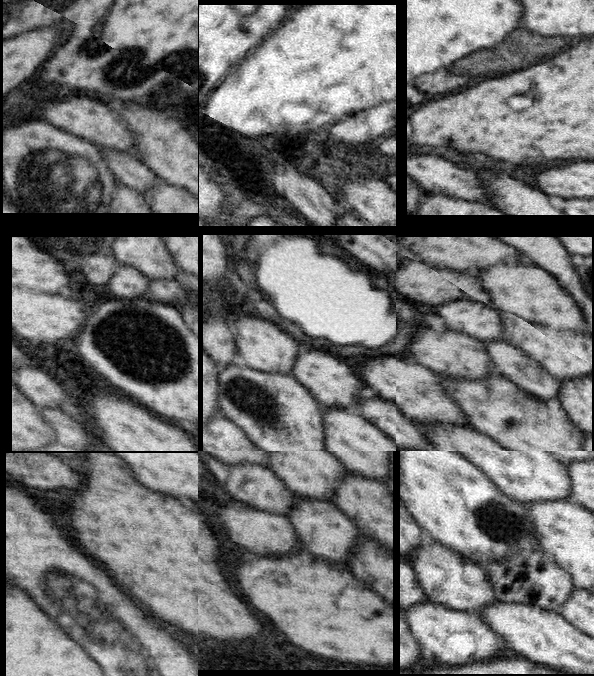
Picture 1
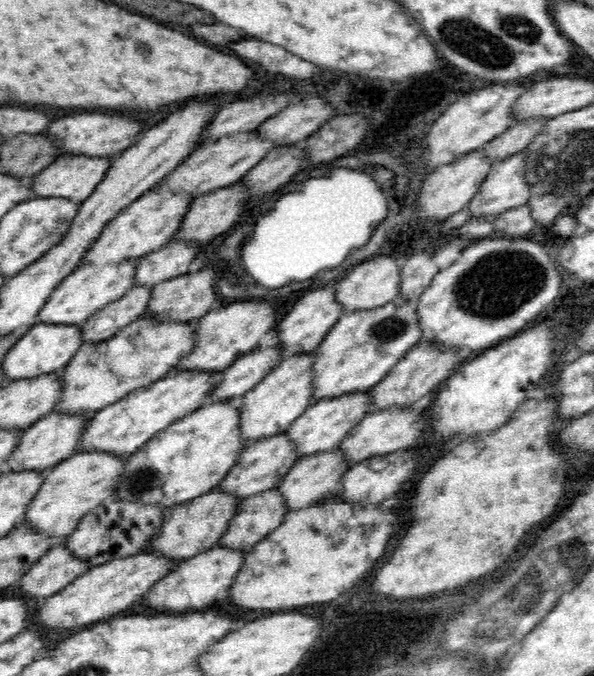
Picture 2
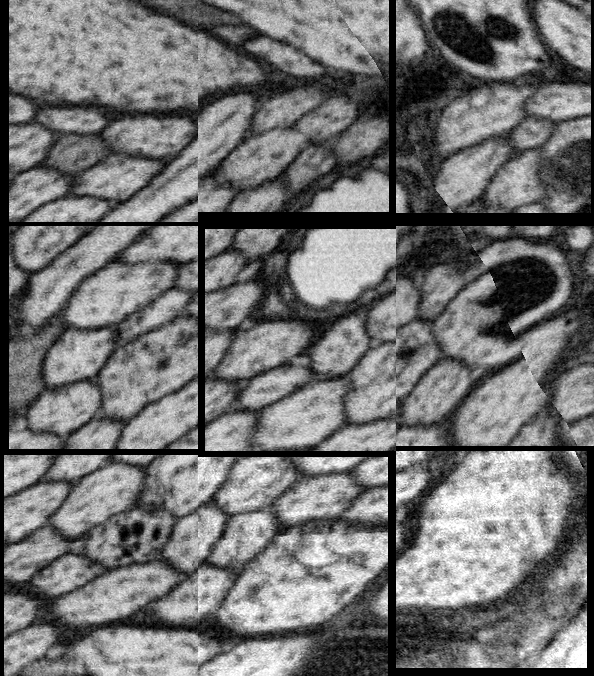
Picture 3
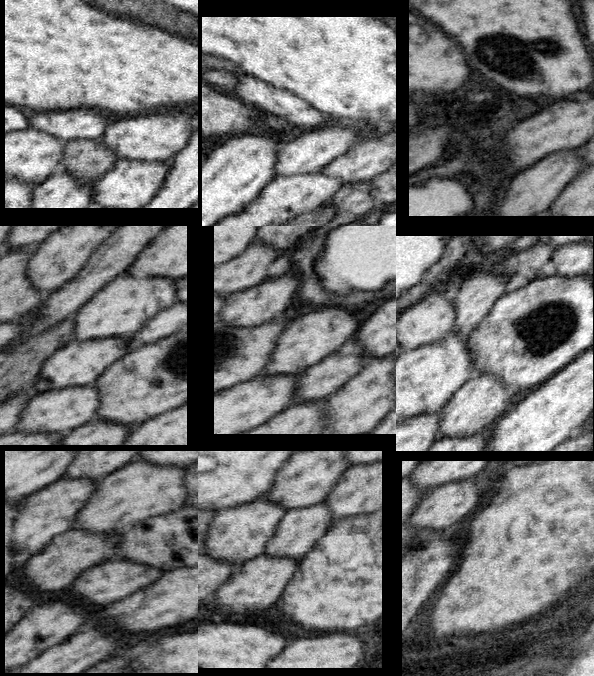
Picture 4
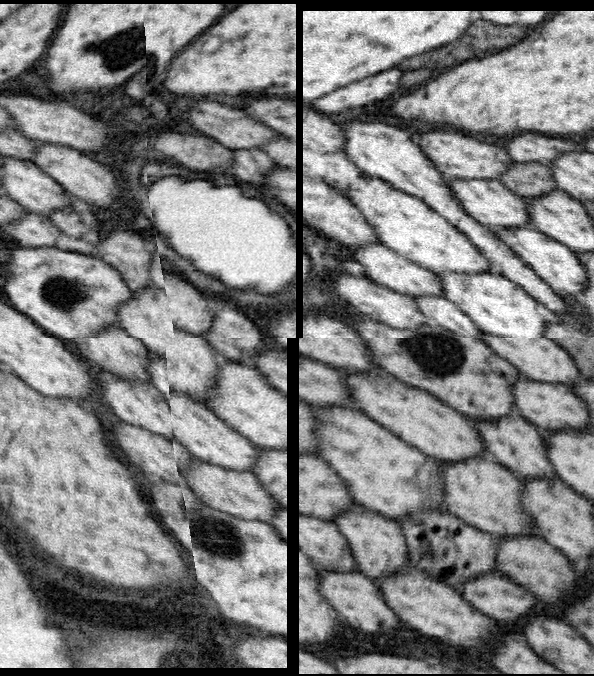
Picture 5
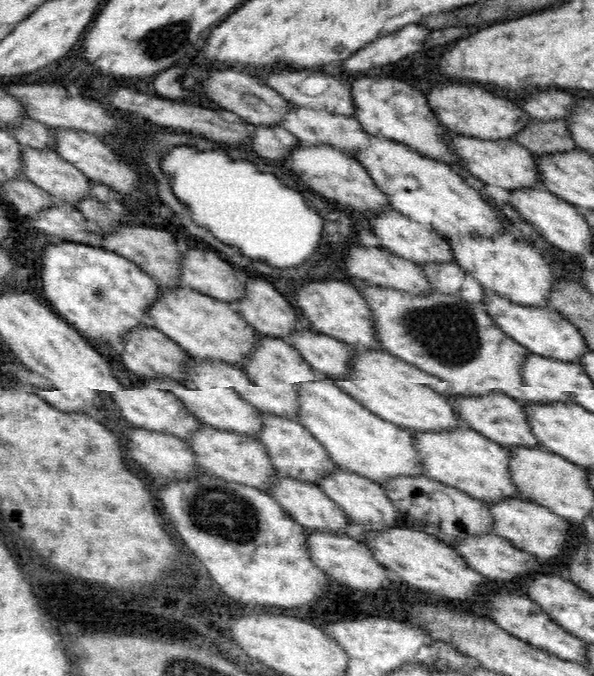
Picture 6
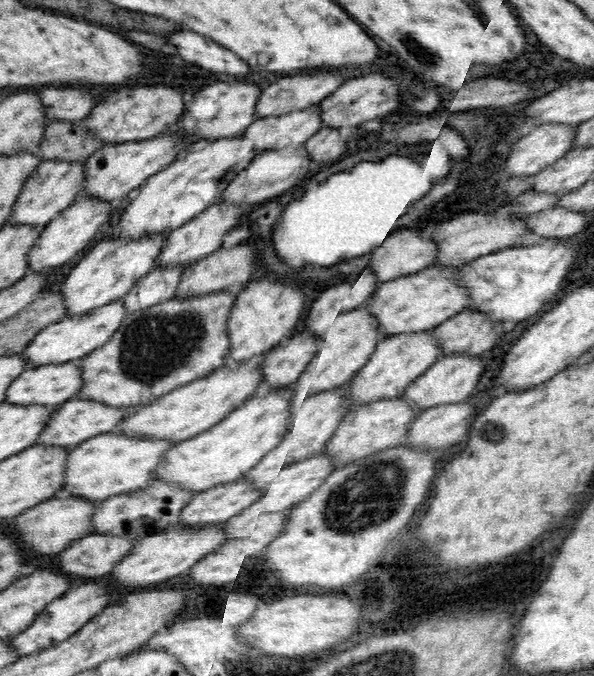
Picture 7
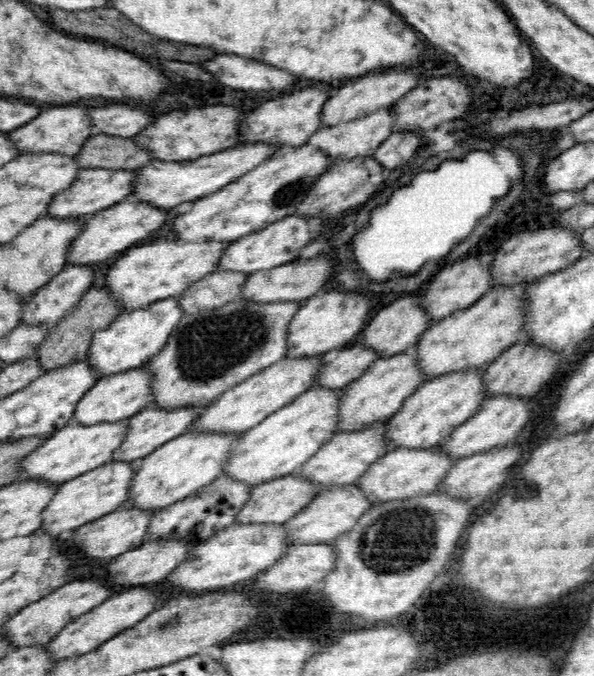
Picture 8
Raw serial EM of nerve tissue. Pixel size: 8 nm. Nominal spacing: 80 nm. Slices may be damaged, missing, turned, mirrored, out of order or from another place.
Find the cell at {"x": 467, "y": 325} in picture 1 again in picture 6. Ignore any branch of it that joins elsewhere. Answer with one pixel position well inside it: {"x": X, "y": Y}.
{"x": 414, "y": 243}

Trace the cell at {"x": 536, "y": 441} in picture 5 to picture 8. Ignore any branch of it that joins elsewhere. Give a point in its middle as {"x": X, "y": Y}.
{"x": 146, "y": 432}

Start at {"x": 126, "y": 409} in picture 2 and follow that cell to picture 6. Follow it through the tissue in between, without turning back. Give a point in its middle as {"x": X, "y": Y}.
{"x": 401, "y": 400}

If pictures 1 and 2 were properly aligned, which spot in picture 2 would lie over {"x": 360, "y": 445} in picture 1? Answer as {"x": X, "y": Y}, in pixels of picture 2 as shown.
{"x": 265, "y": 404}

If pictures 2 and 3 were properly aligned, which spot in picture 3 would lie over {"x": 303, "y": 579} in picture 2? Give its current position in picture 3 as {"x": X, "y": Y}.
{"x": 281, "y": 607}

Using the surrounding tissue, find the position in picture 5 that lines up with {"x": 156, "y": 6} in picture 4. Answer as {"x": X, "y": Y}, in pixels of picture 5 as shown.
{"x": 460, "y": 41}

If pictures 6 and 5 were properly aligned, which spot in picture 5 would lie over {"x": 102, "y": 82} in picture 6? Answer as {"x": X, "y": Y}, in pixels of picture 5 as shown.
{"x": 71, "y": 87}

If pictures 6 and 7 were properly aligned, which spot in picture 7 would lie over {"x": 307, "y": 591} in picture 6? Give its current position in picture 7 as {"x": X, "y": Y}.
{"x": 267, "y": 572}

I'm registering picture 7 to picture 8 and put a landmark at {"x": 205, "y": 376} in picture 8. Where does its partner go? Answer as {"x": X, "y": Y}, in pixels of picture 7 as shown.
{"x": 152, "y": 373}

